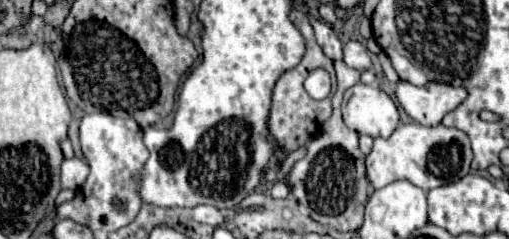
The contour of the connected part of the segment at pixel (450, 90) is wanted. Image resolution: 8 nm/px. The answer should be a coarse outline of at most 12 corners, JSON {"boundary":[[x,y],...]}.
{"boundary":[[447,83],[395,87],[405,113],[429,127],[467,97]]}

